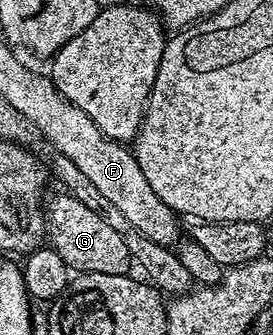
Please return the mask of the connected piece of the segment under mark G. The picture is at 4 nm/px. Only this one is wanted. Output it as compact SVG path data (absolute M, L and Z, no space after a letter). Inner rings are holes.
M61 192L45 203L49 249L55 250L71 271L91 274L104 272L108 276L127 273L132 266L128 244L92 208L80 204L69 192Z

